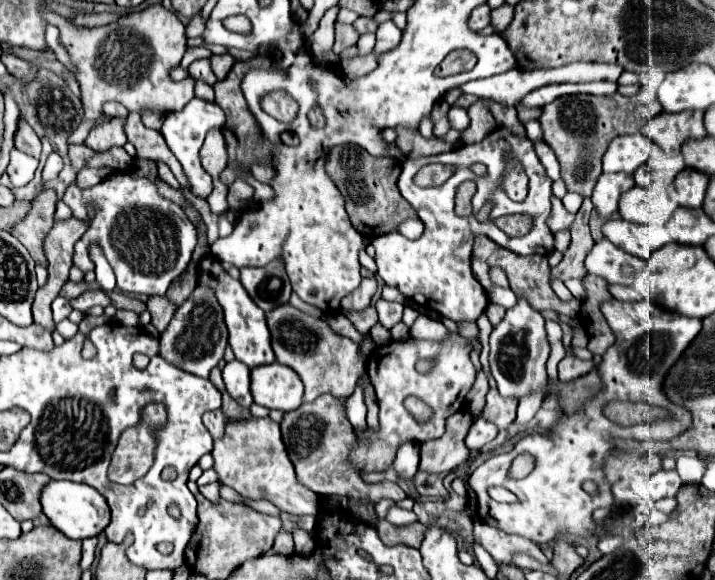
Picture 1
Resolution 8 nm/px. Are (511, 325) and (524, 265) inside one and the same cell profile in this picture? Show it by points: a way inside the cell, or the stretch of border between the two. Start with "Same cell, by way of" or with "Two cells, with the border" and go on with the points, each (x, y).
Two cells, with the border (519, 297), (525, 298), (528, 301), (528, 304), (532, 306), (532, 308), (535, 308), (536, 310), (538, 310), (538, 312), (541, 312)

